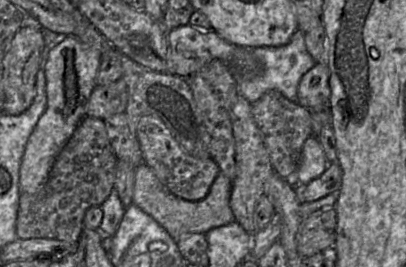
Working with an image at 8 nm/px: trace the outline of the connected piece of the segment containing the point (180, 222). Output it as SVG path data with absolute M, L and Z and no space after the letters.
M143 162L135 169L132 203L153 217L175 242L186 233L206 234L209 230L235 221L230 207L233 182L223 173L214 180L206 197L199 201L188 201L172 194L157 178L154 171Z

